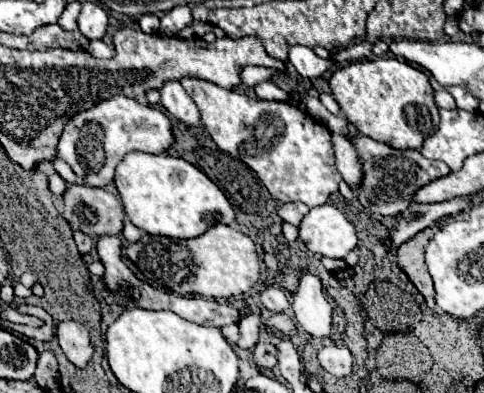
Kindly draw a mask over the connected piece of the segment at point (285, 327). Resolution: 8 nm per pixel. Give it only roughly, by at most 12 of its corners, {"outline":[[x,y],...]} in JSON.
{"outline":[[273,315],[265,323],[279,335],[293,335],[297,329],[287,315]]}

